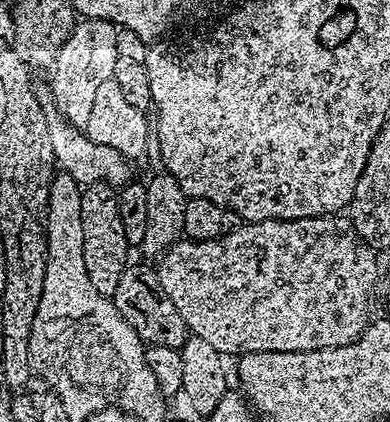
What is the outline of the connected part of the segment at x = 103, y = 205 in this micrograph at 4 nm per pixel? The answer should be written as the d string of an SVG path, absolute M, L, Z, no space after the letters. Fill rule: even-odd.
M97 183L87 186L83 190L84 198L82 199L82 251L86 259L86 275L90 275L90 283L98 295L110 297L114 291L118 291L118 281L122 271L127 269L130 264L128 252L130 246L126 239L126 231L122 231L122 215L118 215L118 203L120 202L117 190L107 183Z

